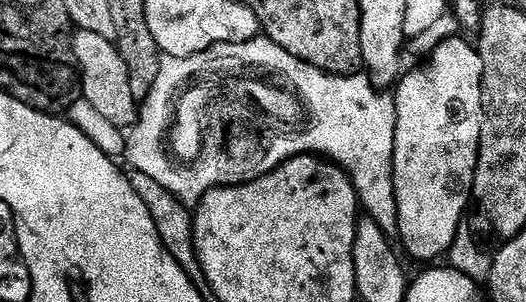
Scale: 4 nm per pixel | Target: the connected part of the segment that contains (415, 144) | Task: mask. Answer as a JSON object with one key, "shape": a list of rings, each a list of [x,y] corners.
{"shape":[[[463,37],[444,38],[440,42],[432,49],[427,63],[413,68],[408,75],[406,72],[398,80],[393,91],[393,177],[399,218],[398,238],[403,239],[402,250],[407,250],[413,258],[420,259],[423,265],[442,260],[448,254],[458,225],[465,219],[463,210],[466,209],[467,199],[469,203],[469,196],[475,186],[475,170],[479,160],[479,142],[483,128],[483,62],[479,52],[472,44],[470,47]]]}

